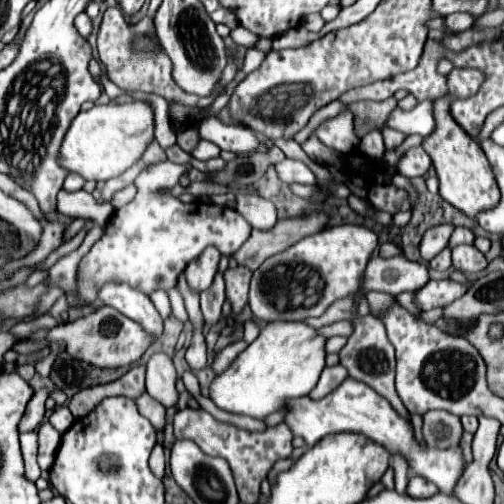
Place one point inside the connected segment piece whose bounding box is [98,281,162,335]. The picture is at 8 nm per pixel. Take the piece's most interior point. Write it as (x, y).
(129, 301)

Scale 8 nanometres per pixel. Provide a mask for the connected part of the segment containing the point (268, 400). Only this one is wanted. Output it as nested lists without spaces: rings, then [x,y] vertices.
[[[294,321],[292,323],[268,323],[260,331],[260,335],[232,361],[232,365],[224,373],[214,377],[214,381],[210,383],[210,399],[222,411],[228,411],[234,415],[248,415],[254,419],[266,419],[270,413],[276,413],[282,407],[286,407],[290,399],[304,397],[316,387],[318,377],[324,369],[324,357],[326,357],[324,343],[326,339],[316,335],[316,331],[304,323],[294,323]]]

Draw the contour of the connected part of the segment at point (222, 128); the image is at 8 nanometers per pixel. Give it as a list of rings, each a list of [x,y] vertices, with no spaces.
[[[206,117],[200,123],[198,131],[200,131],[200,139],[212,141],[220,149],[232,151],[232,153],[254,151],[260,145],[258,137],[250,129],[238,127],[238,125],[226,125],[216,117]]]

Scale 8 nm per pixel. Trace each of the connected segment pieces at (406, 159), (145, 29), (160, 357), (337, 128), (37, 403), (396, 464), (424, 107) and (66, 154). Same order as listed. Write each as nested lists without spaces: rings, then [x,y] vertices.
[[[410,147],[402,157],[400,161],[396,163],[396,173],[404,175],[404,177],[422,177],[426,175],[426,171],[430,169],[432,165],[432,159],[428,157],[428,153],[422,149],[422,147]]]
[[[110,7],[104,11],[102,17],[102,25],[98,29],[98,55],[100,61],[106,67],[108,79],[112,83],[116,83],[120,89],[126,91],[146,91],[146,93],[156,93],[162,95],[168,103],[176,101],[182,105],[190,105],[190,107],[210,107],[216,99],[216,95],[208,95],[208,97],[196,97],[196,95],[188,95],[186,91],[182,91],[174,79],[172,79],[172,63],[170,59],[164,55],[164,51],[158,53],[134,53],[132,51],[132,37],[136,35],[136,31],[142,33],[154,33],[154,23],[150,17],[144,17],[135,25],[126,23],[122,11],[118,7]]]
[[[156,351],[146,365],[146,391],[164,407],[170,407],[178,399],[174,383],[176,383],[176,369],[172,365],[172,359],[166,353]]]
[[[346,111],[334,119],[324,121],[314,129],[314,135],[330,149],[336,149],[340,153],[352,153],[358,147],[358,137],[354,135],[354,123],[352,113]]]
[[[42,387],[42,389],[38,389],[34,395],[32,395],[32,399],[28,401],[28,407],[26,407],[26,413],[24,413],[24,417],[22,417],[22,421],[20,421],[20,431],[24,433],[24,431],[34,431],[40,423],[42,423],[42,419],[44,419],[44,401],[48,399],[48,395],[50,395],[50,389],[48,387]]]
[[[394,457],[392,461],[392,469],[394,469],[394,481],[396,481],[396,491],[398,493],[406,493],[406,485],[408,485],[408,465],[400,459],[400,457]]]
[[[424,99],[424,101],[418,101],[418,105],[410,111],[404,111],[404,109],[394,109],[390,119],[388,119],[388,127],[392,129],[398,129],[406,135],[412,135],[412,133],[418,133],[422,137],[428,137],[434,127],[436,127],[436,121],[434,121],[434,113],[432,113],[432,101],[430,99]]]
[[[134,101],[126,105],[94,105],[90,111],[80,111],[66,131],[60,147],[60,167],[66,167],[70,173],[78,173],[86,181],[108,181],[132,167],[152,139],[154,115],[148,103]]]

